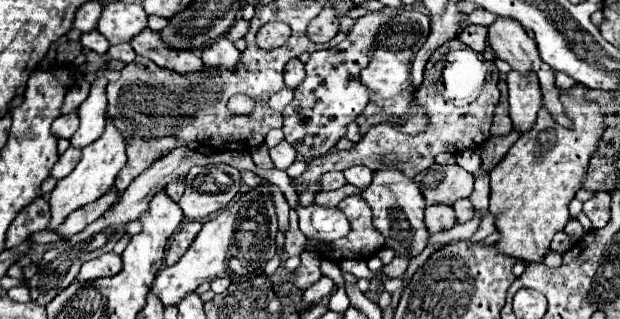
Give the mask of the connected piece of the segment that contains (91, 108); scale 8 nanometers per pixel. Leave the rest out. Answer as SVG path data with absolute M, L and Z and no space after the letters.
M97 78L91 84L91 92L89 92L87 100L77 108L77 116L81 120L81 126L71 138L71 144L77 148L89 146L105 130L105 118L107 118L105 86L107 86L107 78Z

